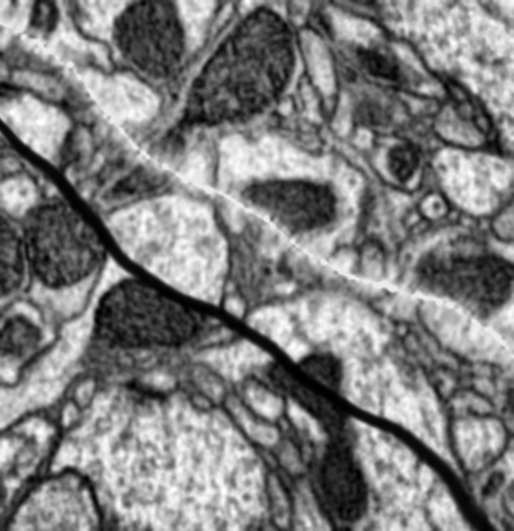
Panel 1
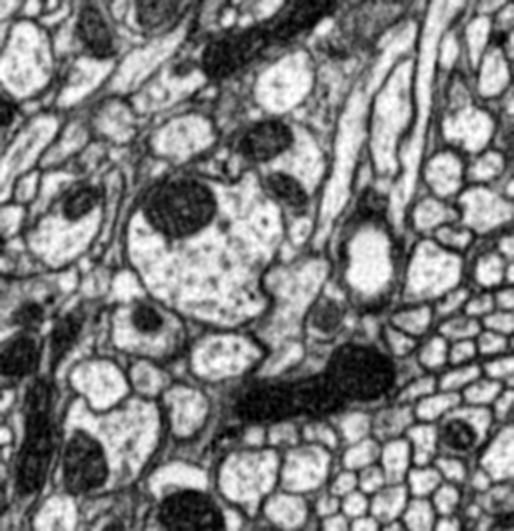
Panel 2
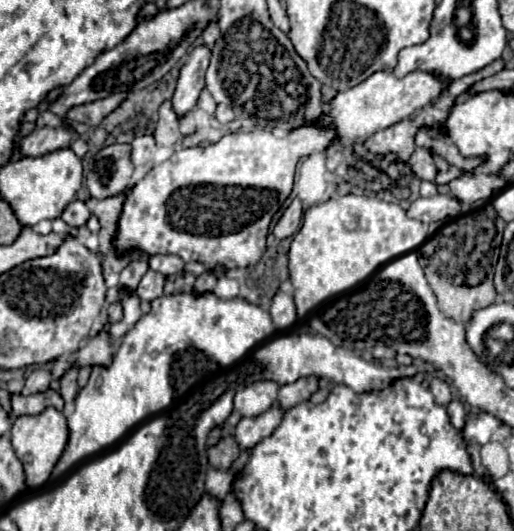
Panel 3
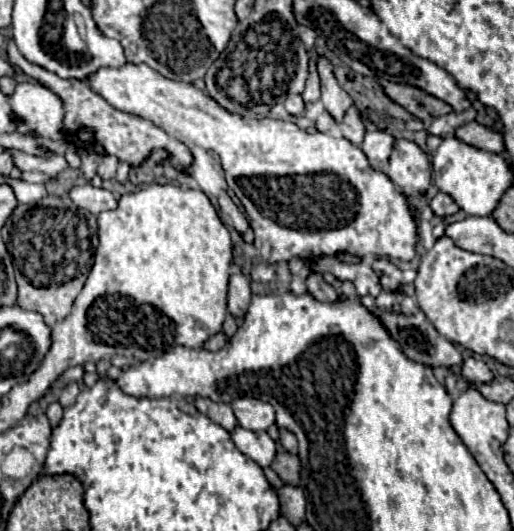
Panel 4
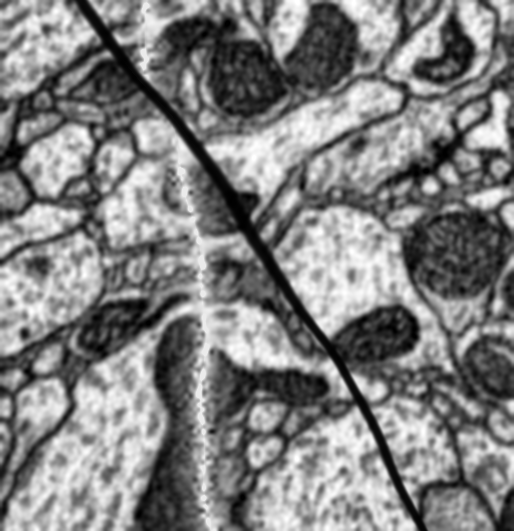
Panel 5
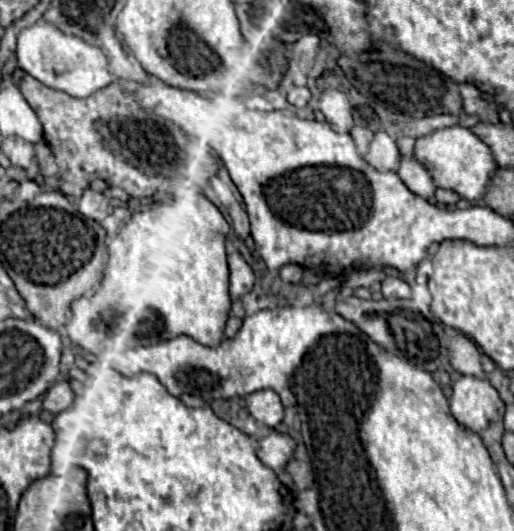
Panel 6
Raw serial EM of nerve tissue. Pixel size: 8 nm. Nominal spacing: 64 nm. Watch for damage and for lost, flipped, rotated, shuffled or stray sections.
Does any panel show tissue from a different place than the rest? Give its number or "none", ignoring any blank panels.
2

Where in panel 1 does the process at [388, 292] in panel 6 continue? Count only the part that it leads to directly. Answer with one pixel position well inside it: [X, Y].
[371, 254]

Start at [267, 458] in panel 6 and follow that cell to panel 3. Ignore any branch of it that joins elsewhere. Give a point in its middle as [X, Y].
[250, 431]

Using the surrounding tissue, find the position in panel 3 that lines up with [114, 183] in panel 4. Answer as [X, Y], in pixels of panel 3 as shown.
[405, 194]

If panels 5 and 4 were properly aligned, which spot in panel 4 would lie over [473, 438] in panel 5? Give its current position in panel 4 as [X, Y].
[35, 427]

